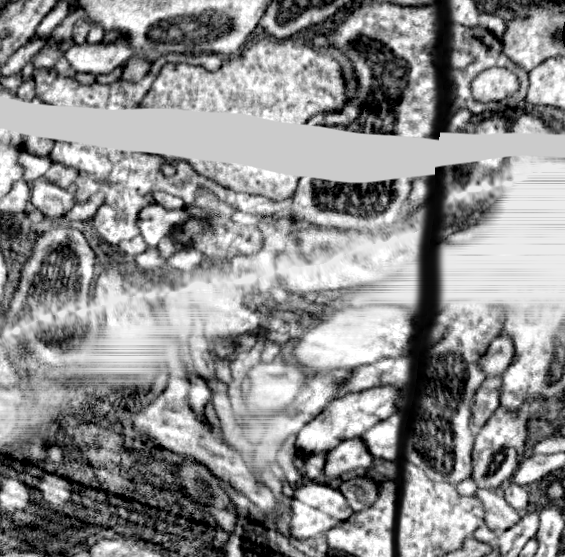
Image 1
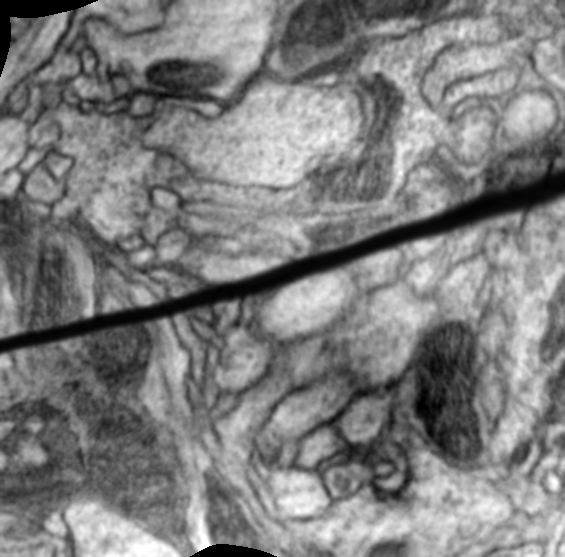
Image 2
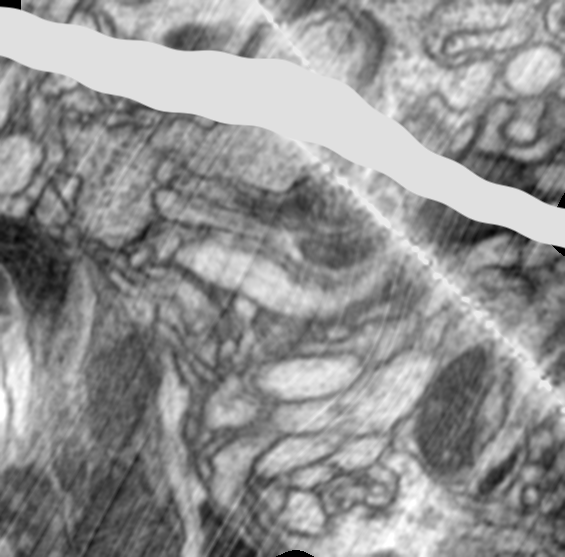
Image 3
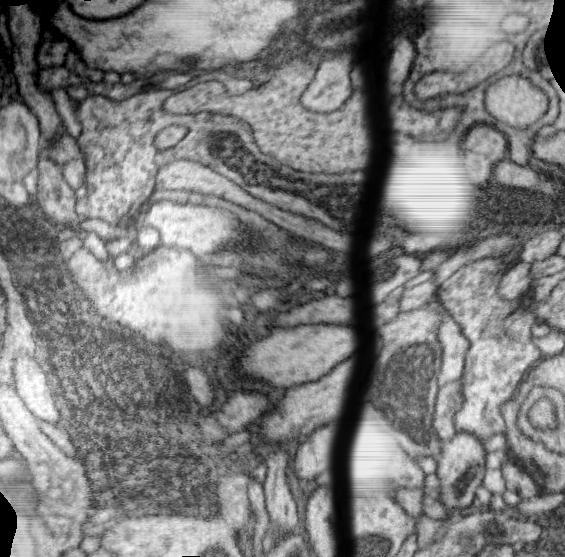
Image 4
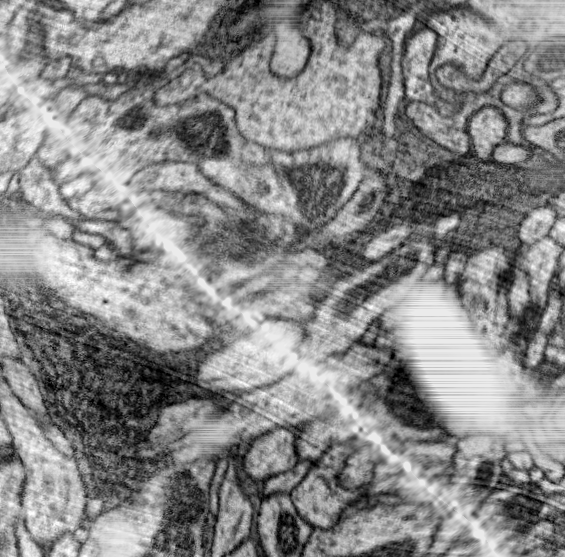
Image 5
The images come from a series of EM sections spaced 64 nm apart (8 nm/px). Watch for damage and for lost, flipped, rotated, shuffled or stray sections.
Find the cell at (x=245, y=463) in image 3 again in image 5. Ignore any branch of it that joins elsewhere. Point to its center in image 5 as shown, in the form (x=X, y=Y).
(x=234, y=524)

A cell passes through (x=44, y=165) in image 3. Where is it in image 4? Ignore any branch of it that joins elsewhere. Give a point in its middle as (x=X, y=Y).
(x=67, y=148)

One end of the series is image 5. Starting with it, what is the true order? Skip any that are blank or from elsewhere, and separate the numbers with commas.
5, 4, 3, 2, 1

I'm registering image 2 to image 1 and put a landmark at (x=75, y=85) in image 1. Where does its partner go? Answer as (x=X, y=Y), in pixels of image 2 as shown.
(x=78, y=112)

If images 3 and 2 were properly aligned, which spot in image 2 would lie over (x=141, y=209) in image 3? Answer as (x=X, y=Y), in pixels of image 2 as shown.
(x=138, y=205)

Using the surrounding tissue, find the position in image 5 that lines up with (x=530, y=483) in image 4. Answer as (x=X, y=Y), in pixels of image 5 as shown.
(x=558, y=462)

